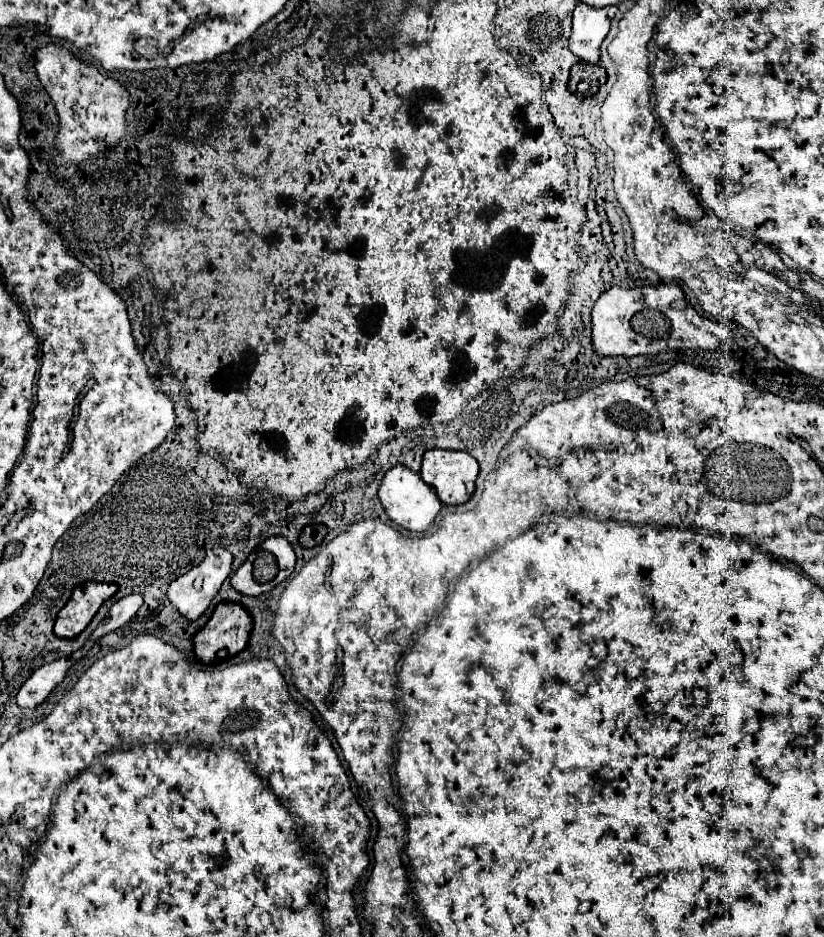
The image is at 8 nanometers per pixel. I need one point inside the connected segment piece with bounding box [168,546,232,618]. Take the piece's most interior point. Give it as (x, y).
(190, 594)

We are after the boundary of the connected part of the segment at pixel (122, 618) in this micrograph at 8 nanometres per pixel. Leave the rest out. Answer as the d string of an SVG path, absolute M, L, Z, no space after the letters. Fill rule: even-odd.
M130 594L118 600L108 616L104 620L108 620L108 632L116 626L124 626L126 622L130 622L136 616L138 610L143 604L143 597L140 594Z

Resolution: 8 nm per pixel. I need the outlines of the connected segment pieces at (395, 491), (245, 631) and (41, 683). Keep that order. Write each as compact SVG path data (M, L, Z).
M400 464L394 466L392 470L388 470L386 476L382 478L378 498L380 498L388 518L392 522L396 522L398 526L412 530L412 532L426 532L434 524L434 520L442 508L442 502L434 494L434 490L428 484L424 484L424 480L416 472L412 472L406 466L400 466Z
M218 604L208 624L194 636L194 654L204 664L212 664L222 652L232 658L246 648L250 630L252 618L240 604Z
M60 658L50 664L38 668L18 690L18 706L20 708L36 708L46 700L46 696L62 682L68 668L72 666L72 658Z

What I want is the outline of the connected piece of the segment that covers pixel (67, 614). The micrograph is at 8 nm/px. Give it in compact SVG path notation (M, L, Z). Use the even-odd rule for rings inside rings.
M96 582L96 588L76 588L66 602L66 606L58 612L54 634L58 638L74 638L78 636L94 618L98 608L118 592L116 584Z

